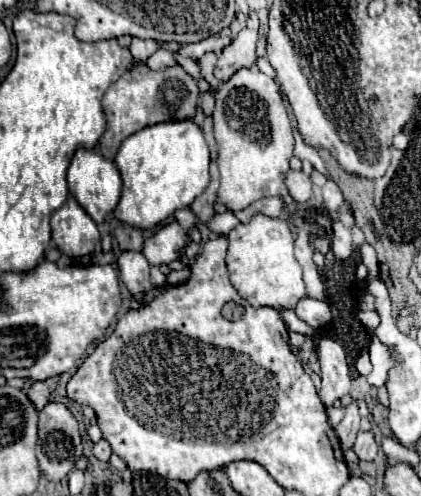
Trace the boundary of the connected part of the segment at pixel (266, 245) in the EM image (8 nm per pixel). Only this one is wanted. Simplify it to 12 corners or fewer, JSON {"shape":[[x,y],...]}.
{"shape":[[286,219],[228,235],[226,269],[254,307],[306,297]]}

